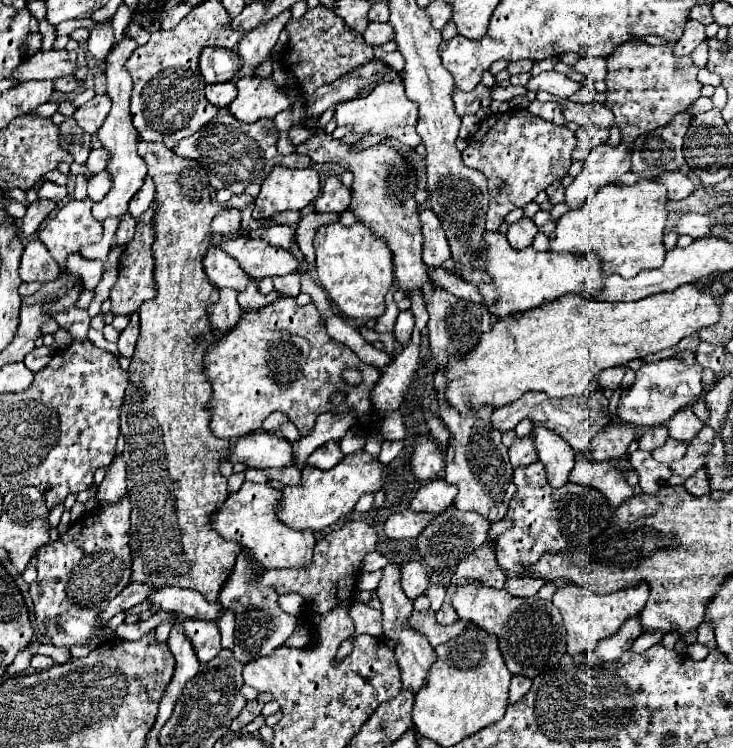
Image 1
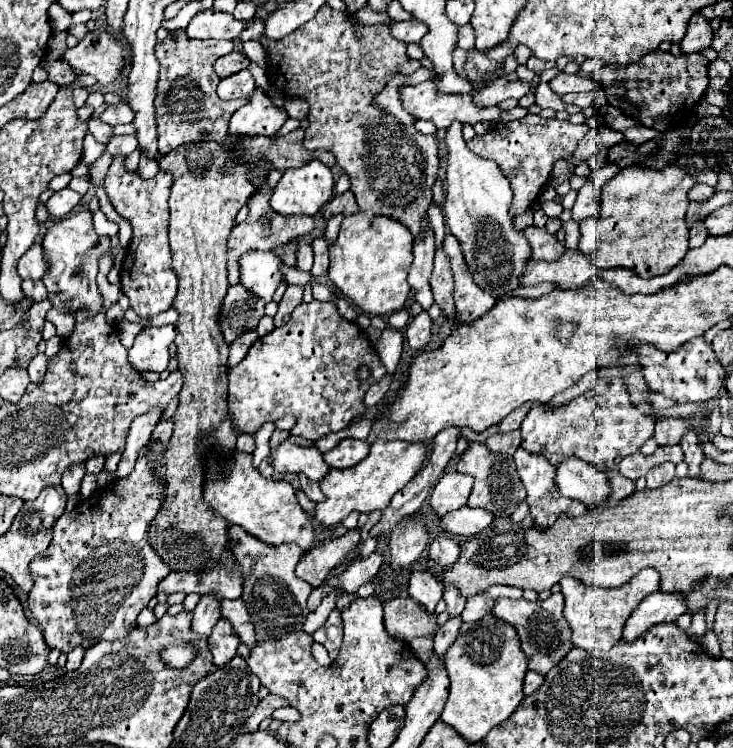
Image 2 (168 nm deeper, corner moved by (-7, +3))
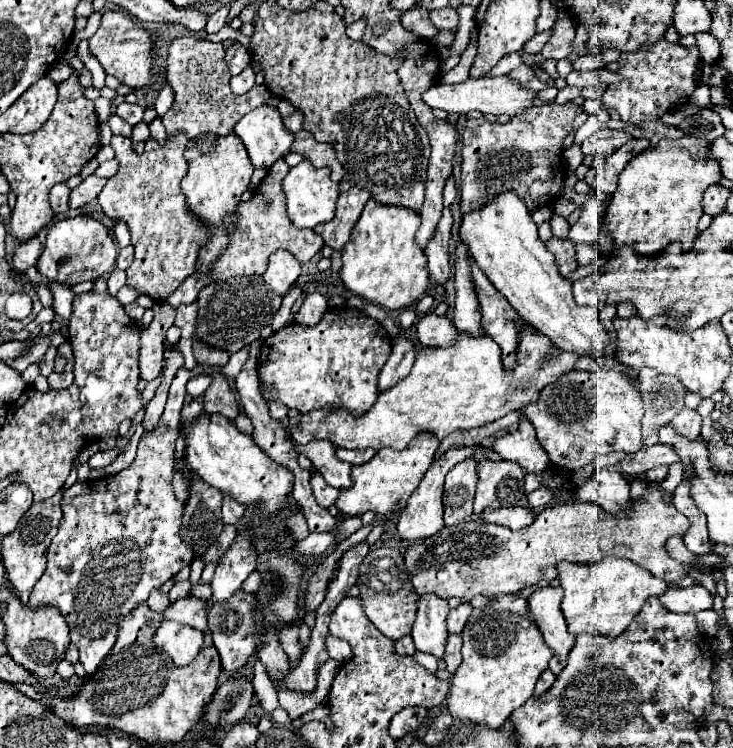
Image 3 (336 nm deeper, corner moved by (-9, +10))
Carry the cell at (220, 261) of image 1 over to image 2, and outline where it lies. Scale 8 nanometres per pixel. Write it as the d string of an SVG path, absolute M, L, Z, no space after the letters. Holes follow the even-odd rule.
M248 252L240 258L240 284L256 292L264 302L270 302L282 284L282 260L276 252Z

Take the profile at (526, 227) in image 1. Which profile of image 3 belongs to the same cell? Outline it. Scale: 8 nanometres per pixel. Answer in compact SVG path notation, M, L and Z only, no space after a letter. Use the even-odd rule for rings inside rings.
M552 237L550 241L546 241L546 247L554 253L556 265L558 265L558 271L562 273L562 277L568 277L578 267L576 255L574 255L574 243L570 243L570 239Z

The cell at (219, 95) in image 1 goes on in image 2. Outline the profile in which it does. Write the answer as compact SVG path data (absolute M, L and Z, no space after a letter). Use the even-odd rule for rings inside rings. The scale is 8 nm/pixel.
M242 70L230 78L220 80L218 84L218 96L222 100L234 100L234 98L244 98L254 92L254 78L248 70Z

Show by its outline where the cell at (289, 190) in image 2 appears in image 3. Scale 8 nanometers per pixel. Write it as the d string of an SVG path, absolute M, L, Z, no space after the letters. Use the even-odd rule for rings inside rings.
M302 159L296 167L292 167L288 171L288 175L282 181L282 189L286 195L288 215L296 227L300 227L300 229L310 227L312 229L318 223L326 223L326 221L330 221L330 217L334 217L336 199L338 199L340 191L338 191L338 183L334 183L330 179L330 169L326 169L326 167L316 169L310 161Z

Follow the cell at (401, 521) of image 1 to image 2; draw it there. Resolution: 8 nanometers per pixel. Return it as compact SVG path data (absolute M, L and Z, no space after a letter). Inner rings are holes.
M460 508L456 512L450 512L448 516L440 518L438 524L442 530L448 530L450 534L462 534L462 536L474 536L482 532L484 528L492 526L494 516L480 510L480 508Z

